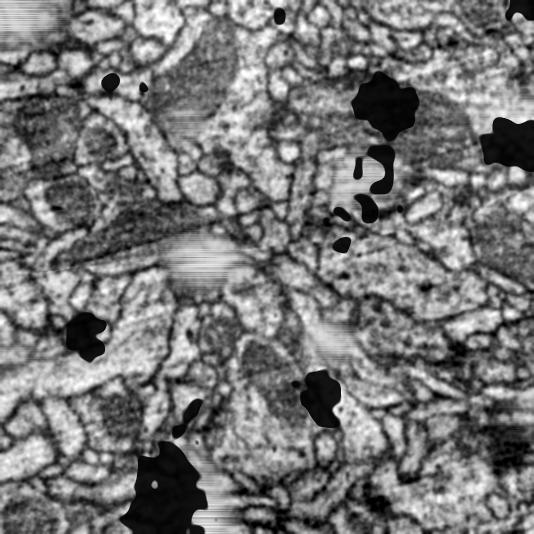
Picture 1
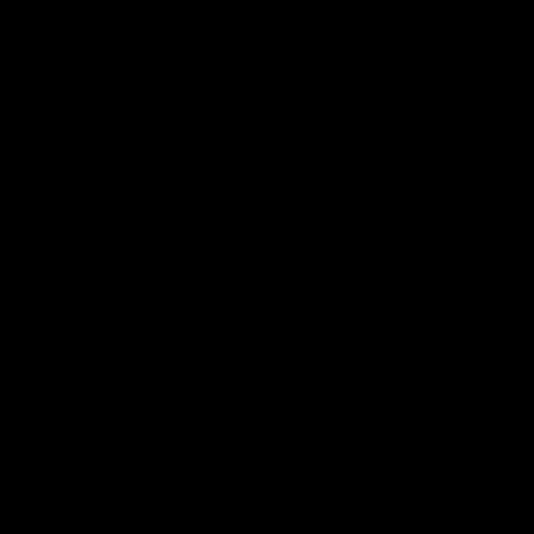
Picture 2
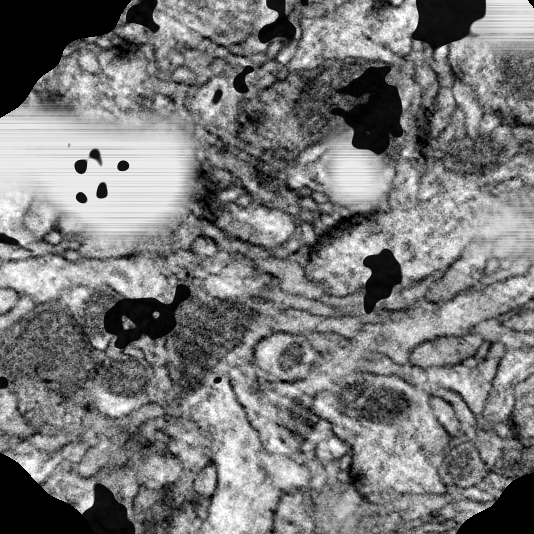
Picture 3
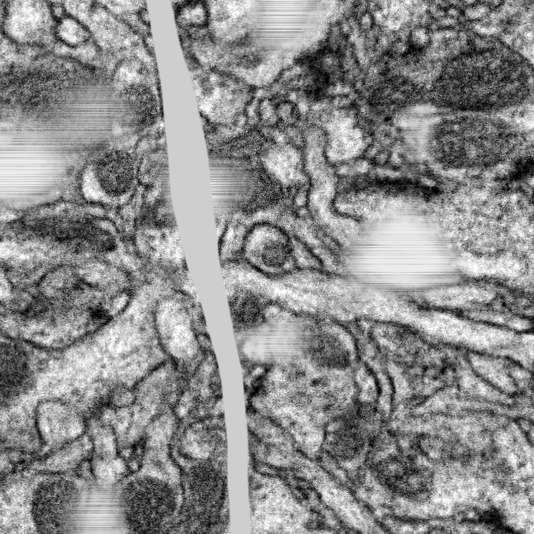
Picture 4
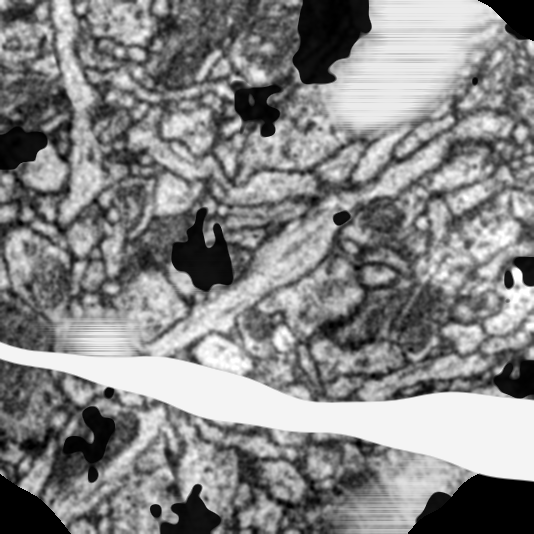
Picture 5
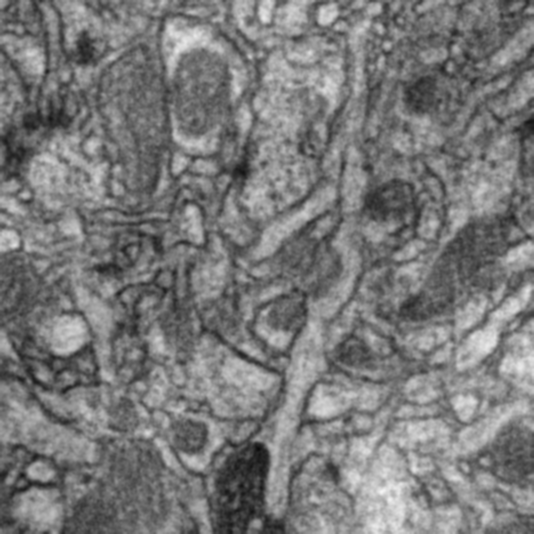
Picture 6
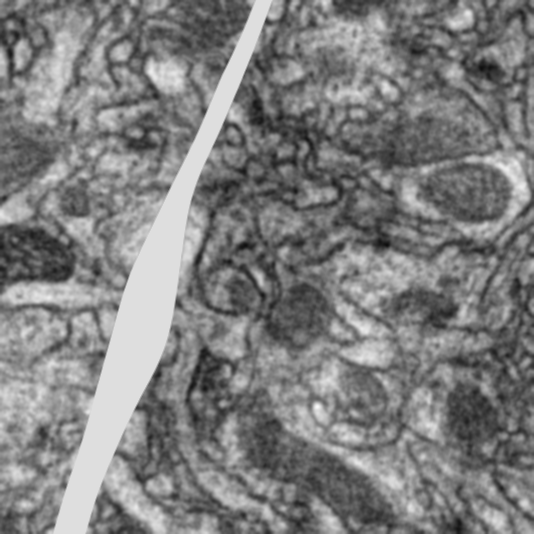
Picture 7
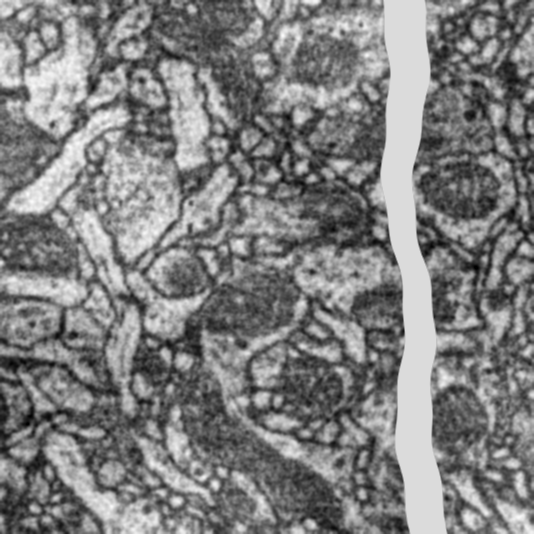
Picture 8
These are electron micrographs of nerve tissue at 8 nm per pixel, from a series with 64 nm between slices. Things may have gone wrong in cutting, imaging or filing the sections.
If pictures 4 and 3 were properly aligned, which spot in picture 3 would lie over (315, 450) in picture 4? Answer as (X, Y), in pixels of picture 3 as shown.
(438, 489)

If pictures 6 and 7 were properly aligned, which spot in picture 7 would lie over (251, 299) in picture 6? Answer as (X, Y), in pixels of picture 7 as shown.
(253, 261)

